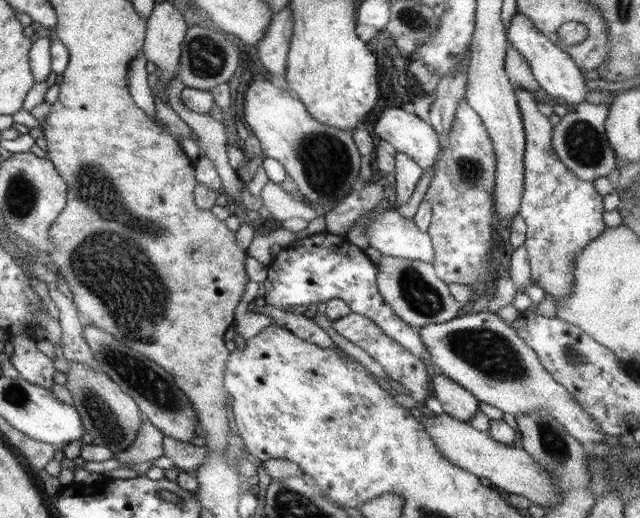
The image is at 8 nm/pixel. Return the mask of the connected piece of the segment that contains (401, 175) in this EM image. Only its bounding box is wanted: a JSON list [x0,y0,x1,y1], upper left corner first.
[394,153,422,207]

